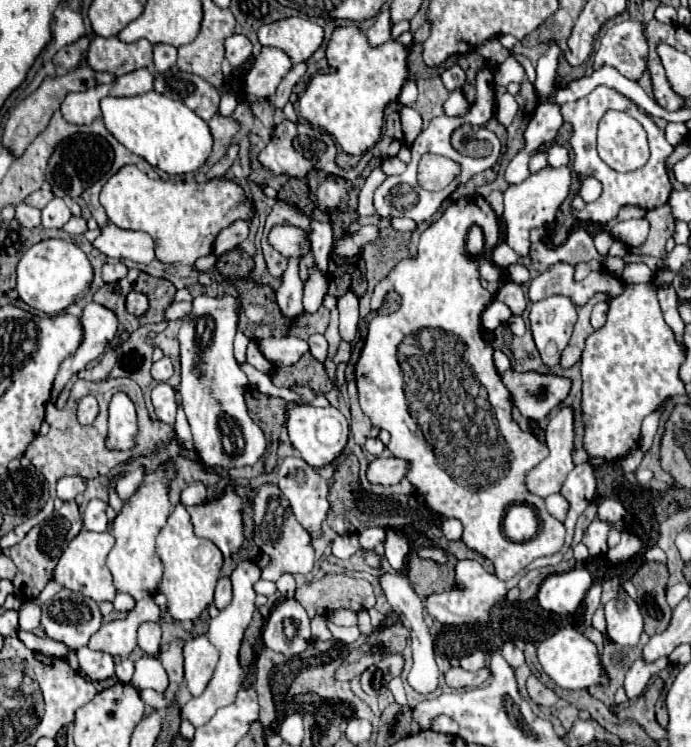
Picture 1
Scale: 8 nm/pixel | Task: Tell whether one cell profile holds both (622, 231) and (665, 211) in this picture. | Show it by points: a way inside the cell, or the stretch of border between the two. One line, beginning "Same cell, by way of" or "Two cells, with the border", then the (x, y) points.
Two cells, with the border (630, 249), (639, 248), (641, 247), (641, 245), (644, 245), (647, 242), (650, 231), (650, 225), (647, 221), (647, 218), (645, 217)

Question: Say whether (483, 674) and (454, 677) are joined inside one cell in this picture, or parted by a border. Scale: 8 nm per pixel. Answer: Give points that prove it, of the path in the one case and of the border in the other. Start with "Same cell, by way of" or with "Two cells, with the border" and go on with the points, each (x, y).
Same cell, by way of (469, 681)

